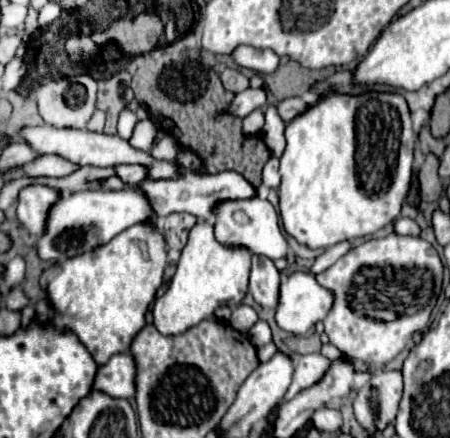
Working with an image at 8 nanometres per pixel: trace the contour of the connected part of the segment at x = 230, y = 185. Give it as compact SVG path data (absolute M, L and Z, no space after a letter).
M187 172L177 180L145 180L141 190L147 194L157 216L167 216L171 212L189 212L197 218L211 220L213 206L223 200L241 200L255 196L255 188L237 172L221 172L221 174L195 174Z

